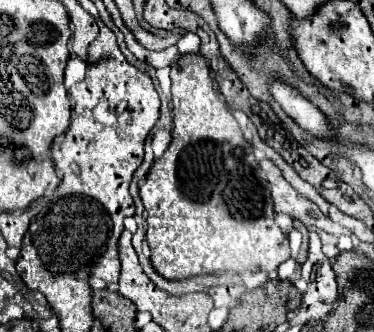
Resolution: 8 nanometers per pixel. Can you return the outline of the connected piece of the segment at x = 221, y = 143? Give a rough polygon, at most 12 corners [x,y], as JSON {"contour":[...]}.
{"contour":[[208,60],[172,64],[140,198],[166,280],[290,258]]}

